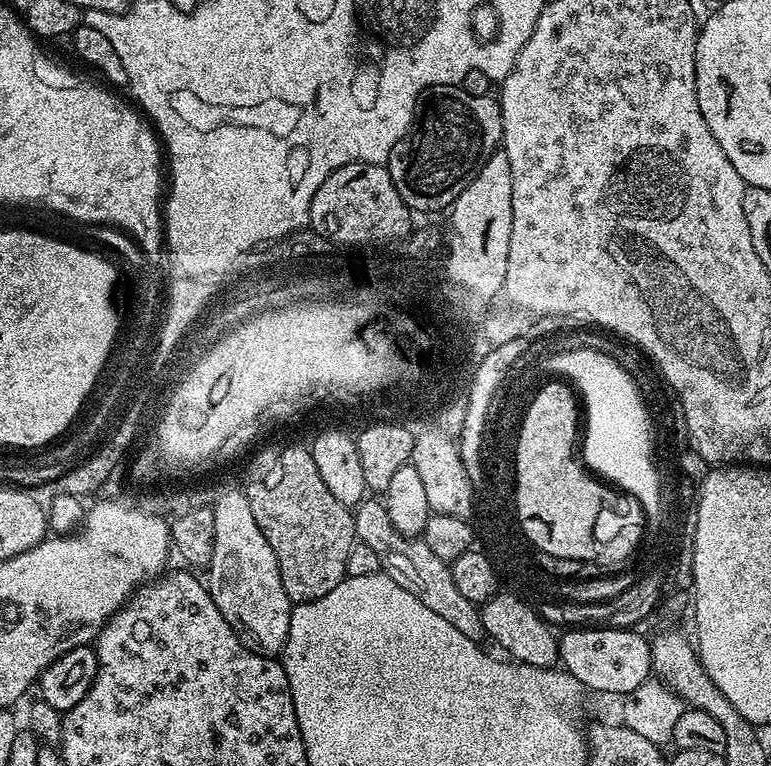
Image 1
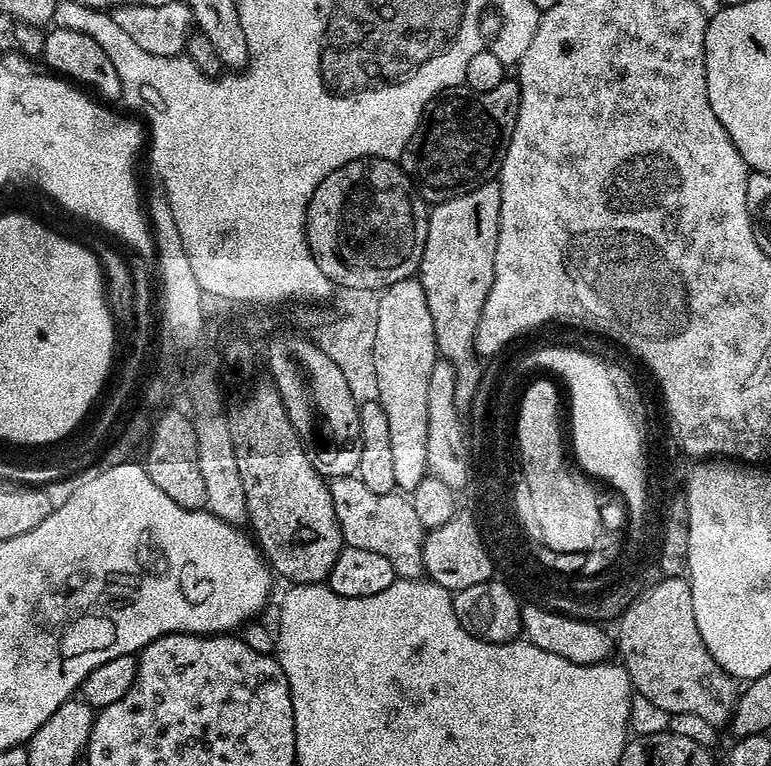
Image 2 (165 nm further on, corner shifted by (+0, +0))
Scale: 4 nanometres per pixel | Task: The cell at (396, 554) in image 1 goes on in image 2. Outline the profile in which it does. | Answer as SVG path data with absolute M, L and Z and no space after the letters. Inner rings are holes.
M357 475L335 477L328 489L347 547L374 550L374 554L382 554L382 558L386 558L390 566L394 566L396 575L401 580L421 579L426 529L422 522L418 522L418 514L407 495L399 491L374 494Z

